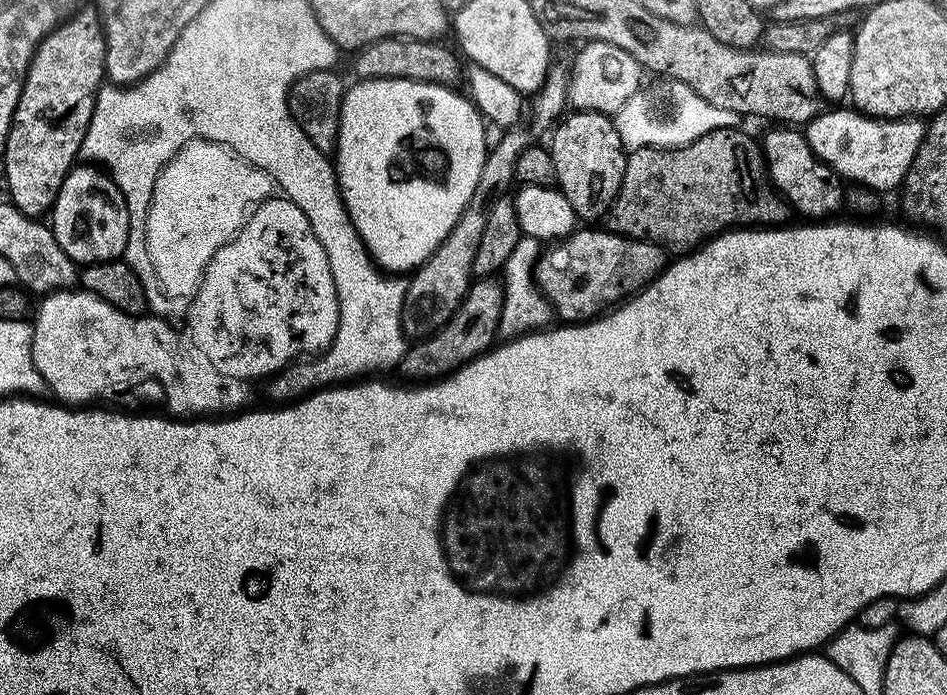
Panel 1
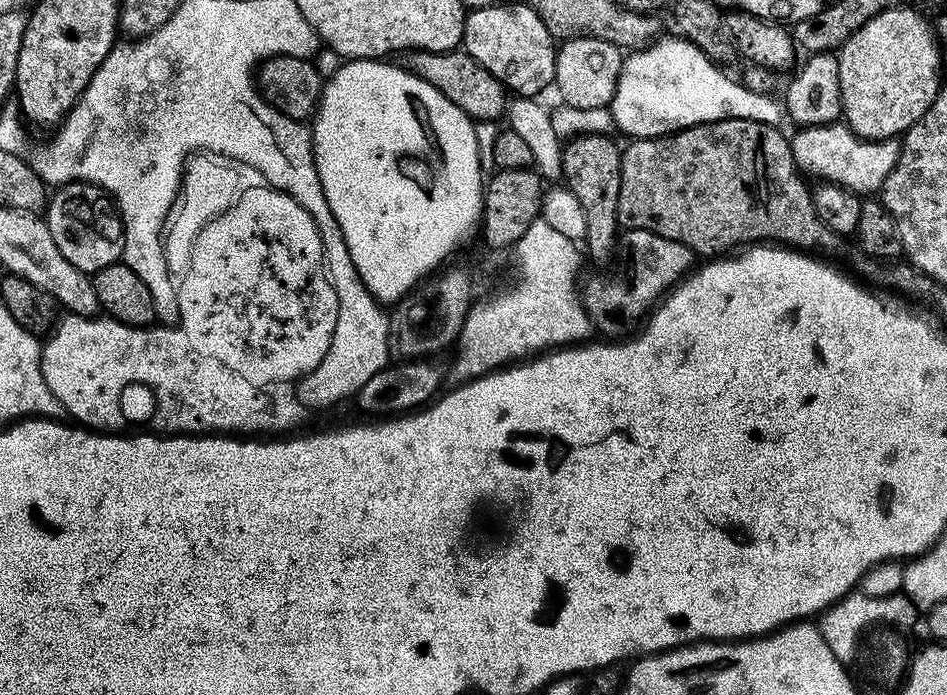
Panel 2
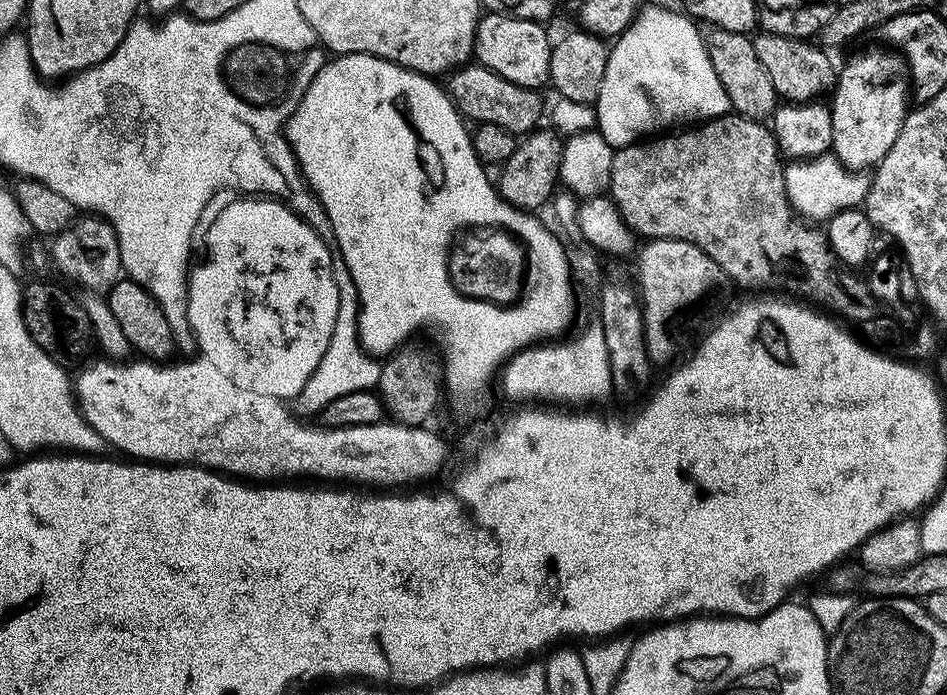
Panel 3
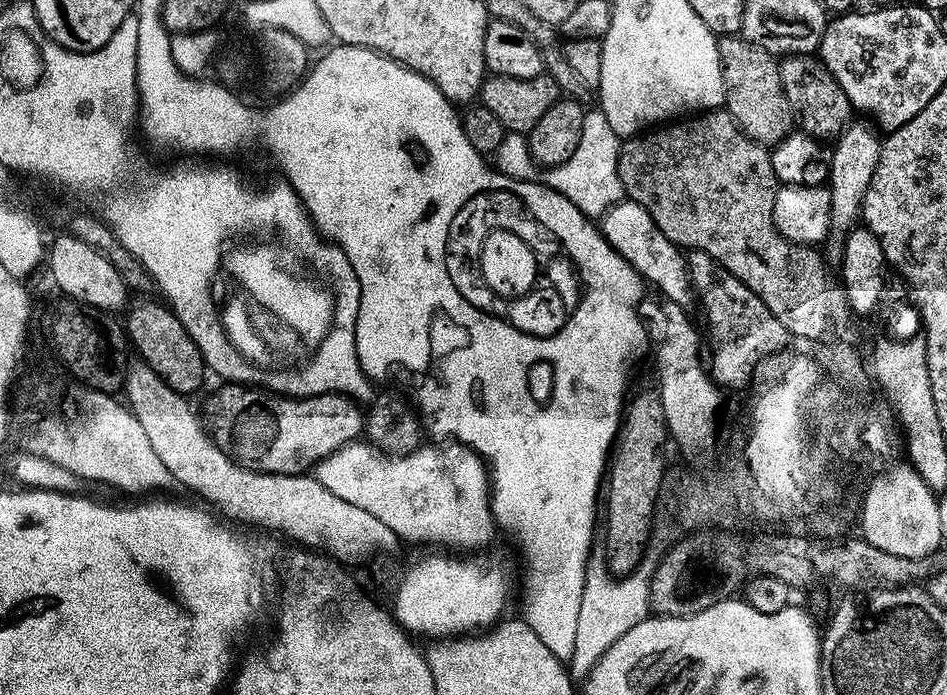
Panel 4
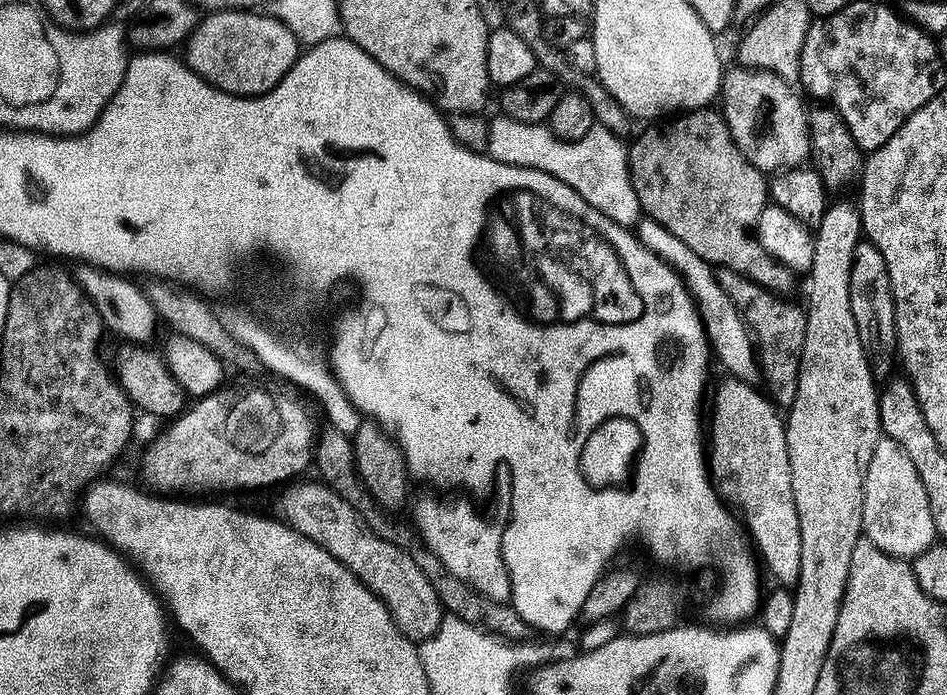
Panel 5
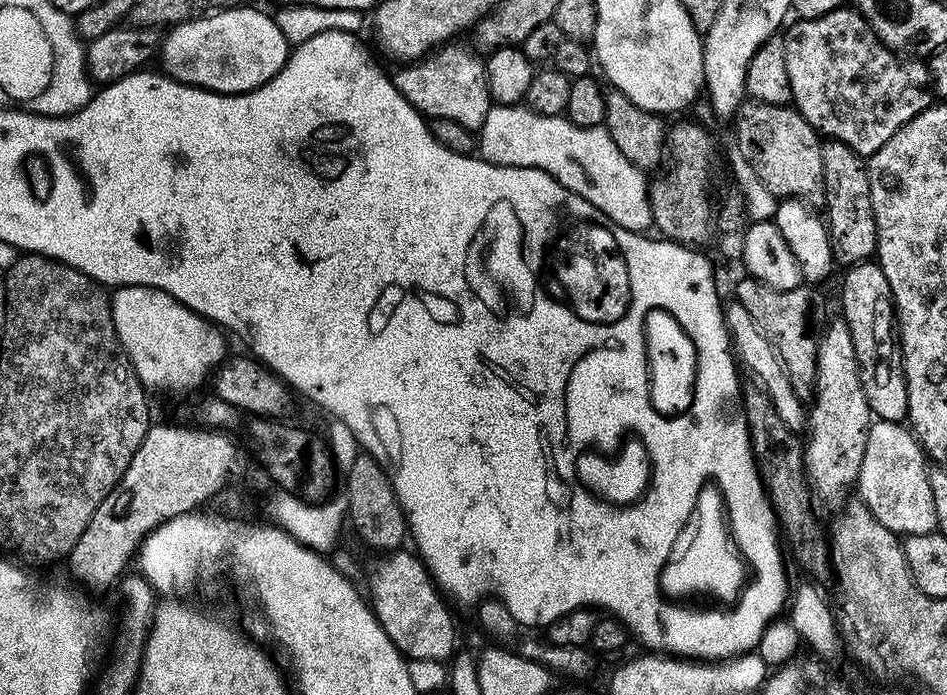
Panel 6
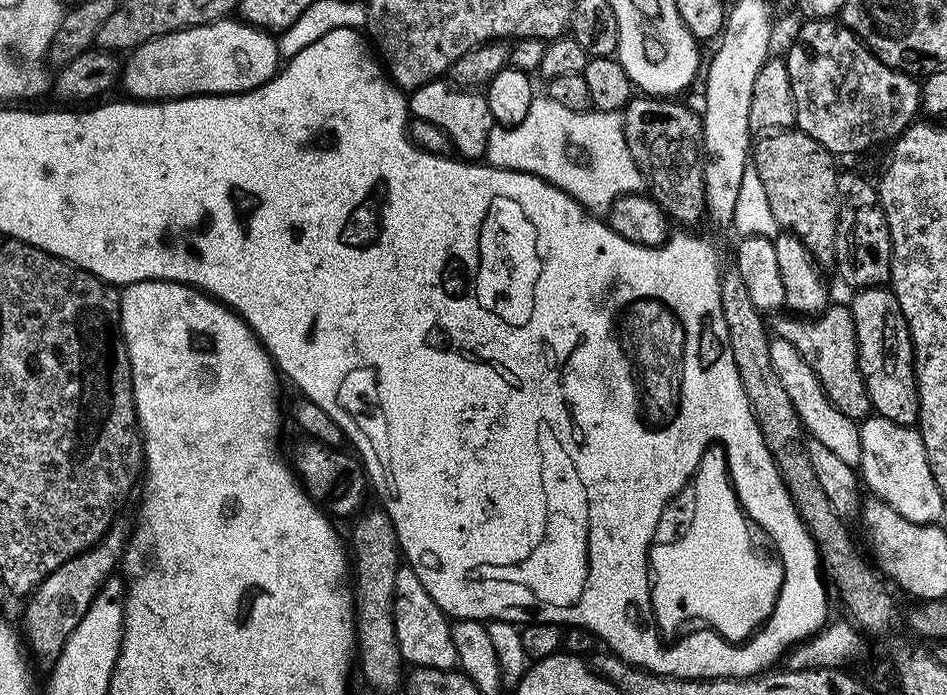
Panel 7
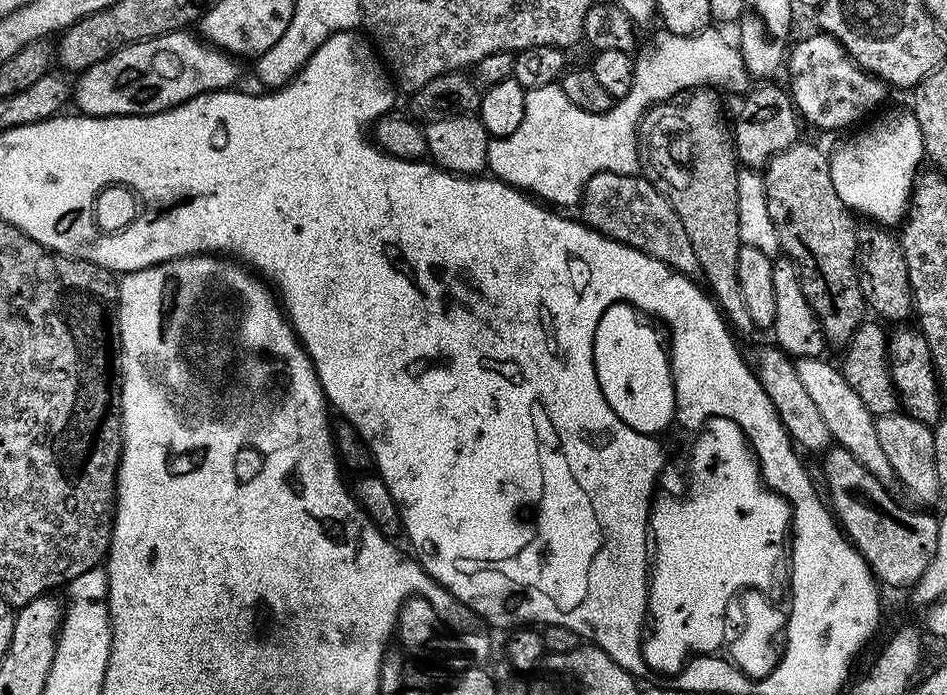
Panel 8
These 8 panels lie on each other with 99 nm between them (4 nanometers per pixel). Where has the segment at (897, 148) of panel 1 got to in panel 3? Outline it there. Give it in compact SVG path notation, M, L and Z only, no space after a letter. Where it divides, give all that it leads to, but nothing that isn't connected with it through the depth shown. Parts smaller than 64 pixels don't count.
M825 154L805 159L803 162L789 163L784 170L784 181L788 201L792 203L792 211L805 221L824 222L836 212L863 205L864 197L868 195L872 185L872 176L849 170L835 155Z

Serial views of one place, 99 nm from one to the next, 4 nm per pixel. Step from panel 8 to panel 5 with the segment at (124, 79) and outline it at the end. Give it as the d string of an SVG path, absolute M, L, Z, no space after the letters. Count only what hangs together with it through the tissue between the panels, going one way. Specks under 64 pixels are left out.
M216 10L211 14L205 15L203 19L199 21L199 24L186 41L186 48L188 48L188 56L186 55L188 67L191 68L193 72L197 72L207 84L213 84L215 88L220 88L224 92L229 92L231 96L261 96L264 92L269 92L269 90L274 88L276 83L292 69L294 62L300 57L302 44L296 33L293 32L287 24L282 23L271 14L261 14L256 10Z

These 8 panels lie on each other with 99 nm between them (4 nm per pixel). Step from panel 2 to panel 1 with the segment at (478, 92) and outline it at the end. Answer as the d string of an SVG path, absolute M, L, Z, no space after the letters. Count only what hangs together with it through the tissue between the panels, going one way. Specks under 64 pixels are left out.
M387 36L375 40L355 53L356 76L361 80L417 80L423 84L459 85L462 80L461 57L455 51L443 48L436 40L413 40L410 36Z

